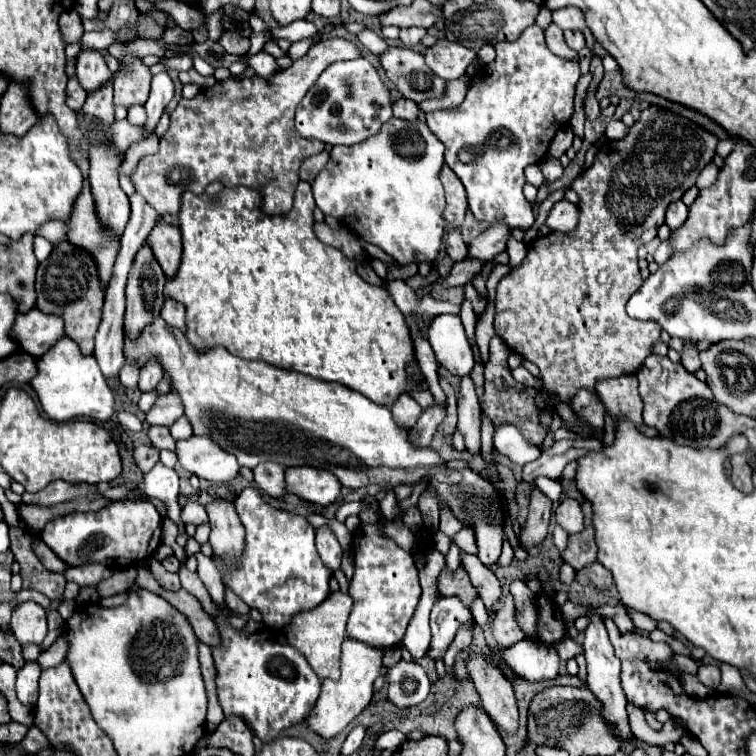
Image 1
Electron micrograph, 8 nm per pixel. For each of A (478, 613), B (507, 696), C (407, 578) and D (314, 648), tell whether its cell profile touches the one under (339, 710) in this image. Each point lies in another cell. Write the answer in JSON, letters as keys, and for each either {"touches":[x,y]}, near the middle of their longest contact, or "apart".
{"A":"apart","B":"apart","C":{"touches":[365,643]},"D":{"touches":[340,663]}}

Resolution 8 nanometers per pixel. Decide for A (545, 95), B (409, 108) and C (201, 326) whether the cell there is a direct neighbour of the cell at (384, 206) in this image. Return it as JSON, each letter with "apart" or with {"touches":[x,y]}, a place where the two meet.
{"A":{"touches":[438,139]},"B":{"touches":[405,119]},"C":{"touches":[313,195]}}

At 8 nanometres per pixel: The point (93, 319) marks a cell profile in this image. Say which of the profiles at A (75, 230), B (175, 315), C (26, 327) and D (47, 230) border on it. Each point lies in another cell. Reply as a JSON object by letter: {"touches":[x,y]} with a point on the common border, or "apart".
{"A":{"touches":[92,257]},"B":"apart","C":{"touches":[56,315]},"D":{"touches":[59,241]}}

